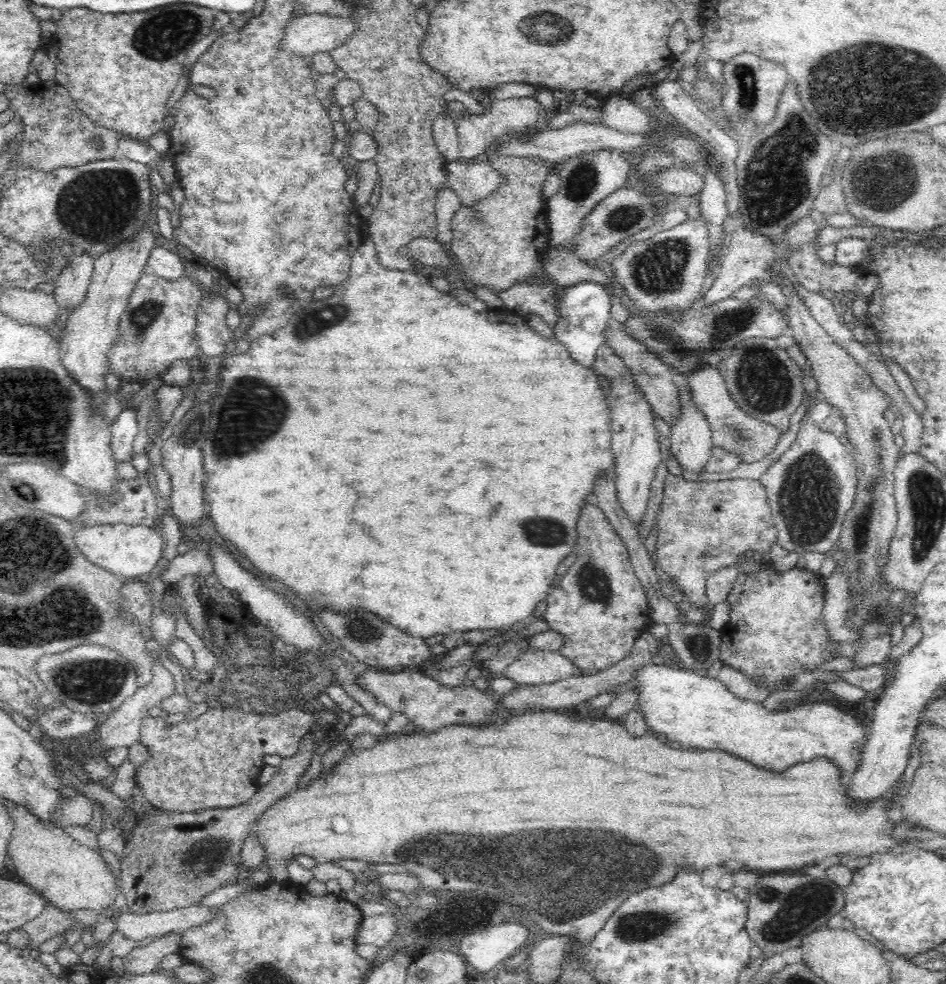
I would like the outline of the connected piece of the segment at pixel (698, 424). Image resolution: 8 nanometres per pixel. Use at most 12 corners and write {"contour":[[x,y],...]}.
{"contour":[[688,389],[669,450],[700,474],[712,454],[712,431]]}

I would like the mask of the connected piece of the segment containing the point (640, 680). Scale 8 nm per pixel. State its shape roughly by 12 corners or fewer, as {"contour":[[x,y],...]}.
{"contour":[[648,663],[635,688],[672,745],[772,772],[816,756],[856,774],[869,726],[825,702],[740,700],[717,678]]}

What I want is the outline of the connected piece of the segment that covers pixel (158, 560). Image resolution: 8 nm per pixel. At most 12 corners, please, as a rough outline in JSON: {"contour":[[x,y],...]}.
{"contour":[[77,526],[90,562],[127,580],[154,575],[163,538],[154,527]]}

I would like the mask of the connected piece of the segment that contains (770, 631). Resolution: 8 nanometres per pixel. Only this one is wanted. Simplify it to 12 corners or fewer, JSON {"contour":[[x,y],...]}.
{"contour":[[739,572],[719,660],[774,690],[830,655],[825,581]]}

